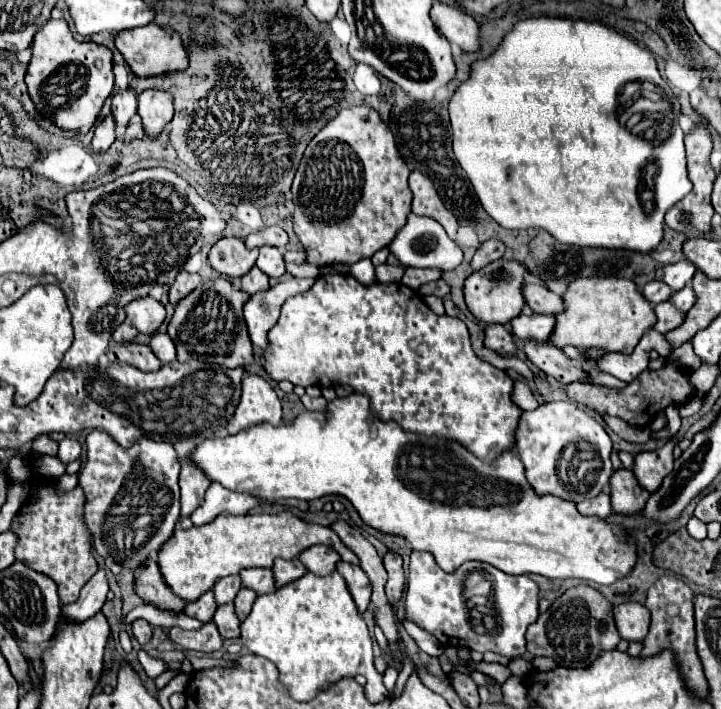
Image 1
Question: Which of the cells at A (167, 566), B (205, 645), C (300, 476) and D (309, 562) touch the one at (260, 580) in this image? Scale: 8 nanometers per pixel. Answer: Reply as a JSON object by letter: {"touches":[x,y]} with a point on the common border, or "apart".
{"A":{"touches":[254,567]},"B":"apart","C":"apart","D":"apart"}

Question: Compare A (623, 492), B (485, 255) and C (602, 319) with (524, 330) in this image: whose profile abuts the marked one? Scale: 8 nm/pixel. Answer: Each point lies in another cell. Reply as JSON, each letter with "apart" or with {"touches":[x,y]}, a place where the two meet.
{"A":"apart","B":"apart","C":{"touches":[552,328]}}

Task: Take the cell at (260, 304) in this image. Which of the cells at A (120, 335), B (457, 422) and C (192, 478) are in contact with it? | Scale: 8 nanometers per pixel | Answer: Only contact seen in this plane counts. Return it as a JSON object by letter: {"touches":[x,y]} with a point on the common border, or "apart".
{"A":"apart","B":{"touches":[280,312]},"C":"apart"}

